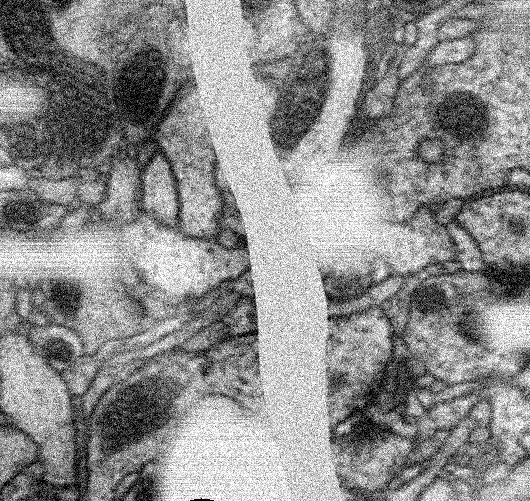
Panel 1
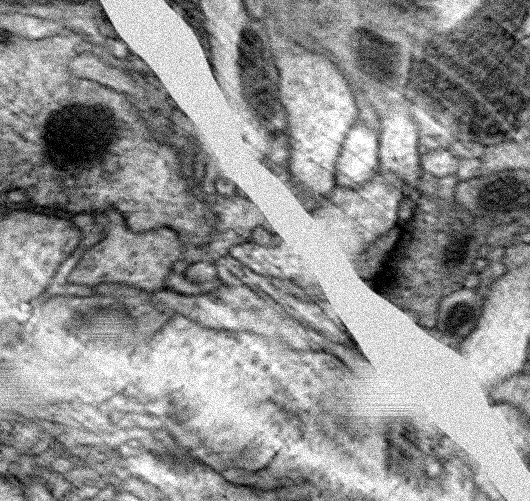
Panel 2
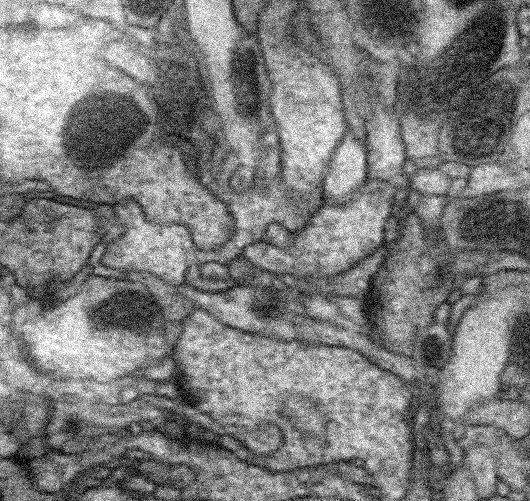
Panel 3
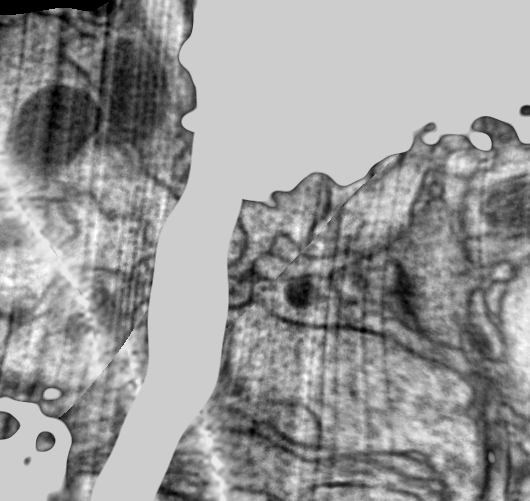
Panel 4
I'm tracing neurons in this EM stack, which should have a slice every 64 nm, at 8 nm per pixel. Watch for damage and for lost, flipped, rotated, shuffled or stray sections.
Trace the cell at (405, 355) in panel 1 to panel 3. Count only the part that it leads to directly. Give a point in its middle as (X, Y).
(173, 330)

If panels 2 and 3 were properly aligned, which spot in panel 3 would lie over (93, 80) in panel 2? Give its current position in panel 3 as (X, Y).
(119, 70)

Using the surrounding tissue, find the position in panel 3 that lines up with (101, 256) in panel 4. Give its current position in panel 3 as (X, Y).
(146, 259)

